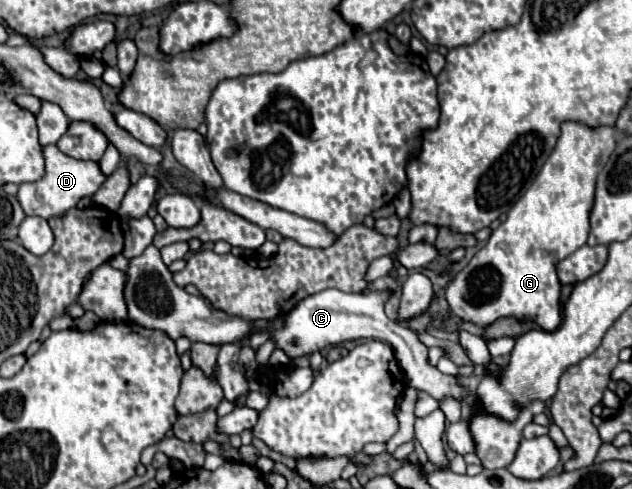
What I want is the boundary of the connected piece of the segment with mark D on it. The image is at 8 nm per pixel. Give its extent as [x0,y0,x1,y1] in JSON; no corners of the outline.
[18,145,106,219]

